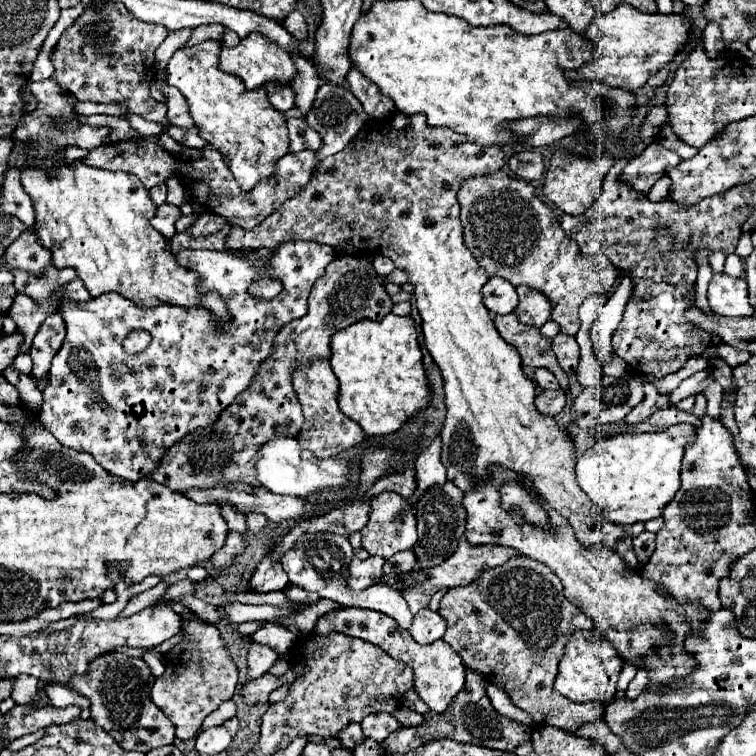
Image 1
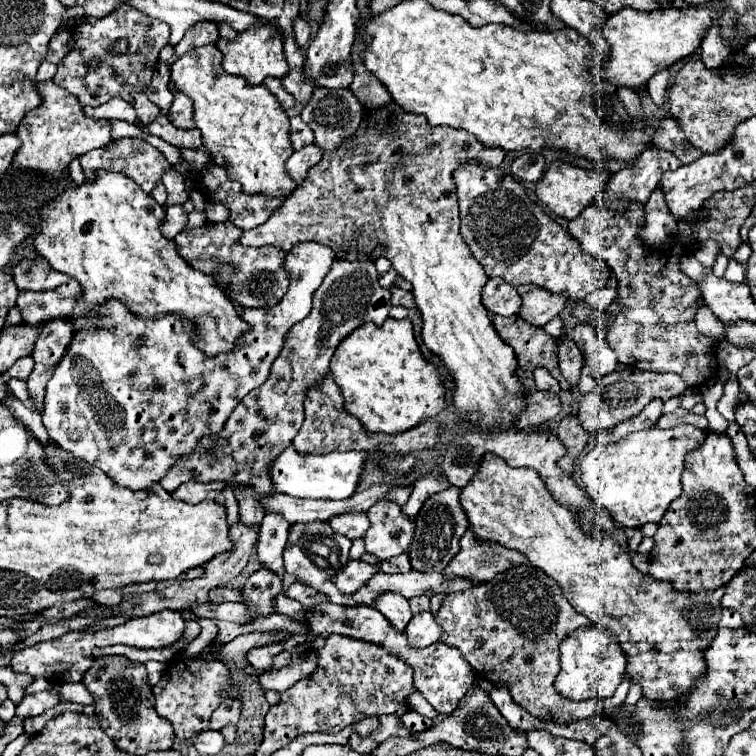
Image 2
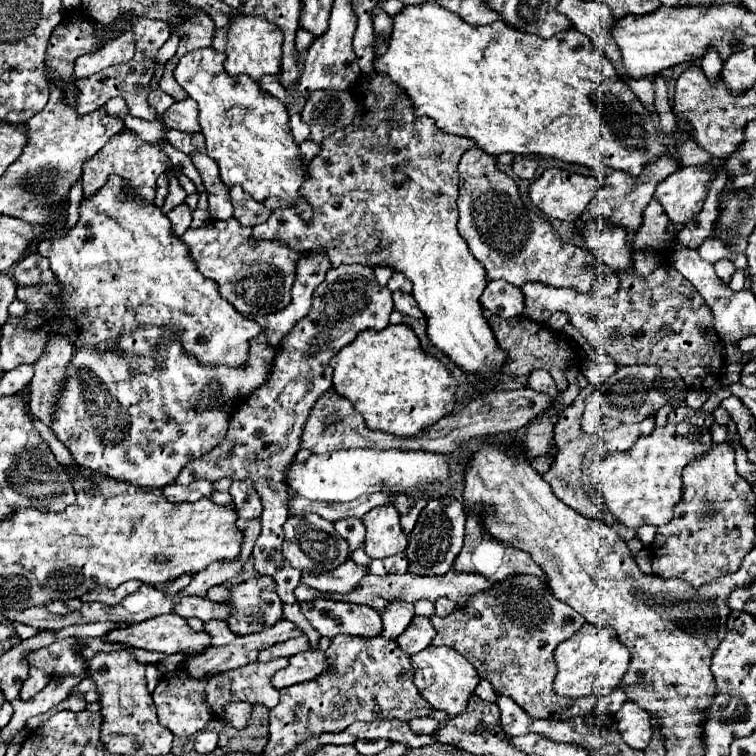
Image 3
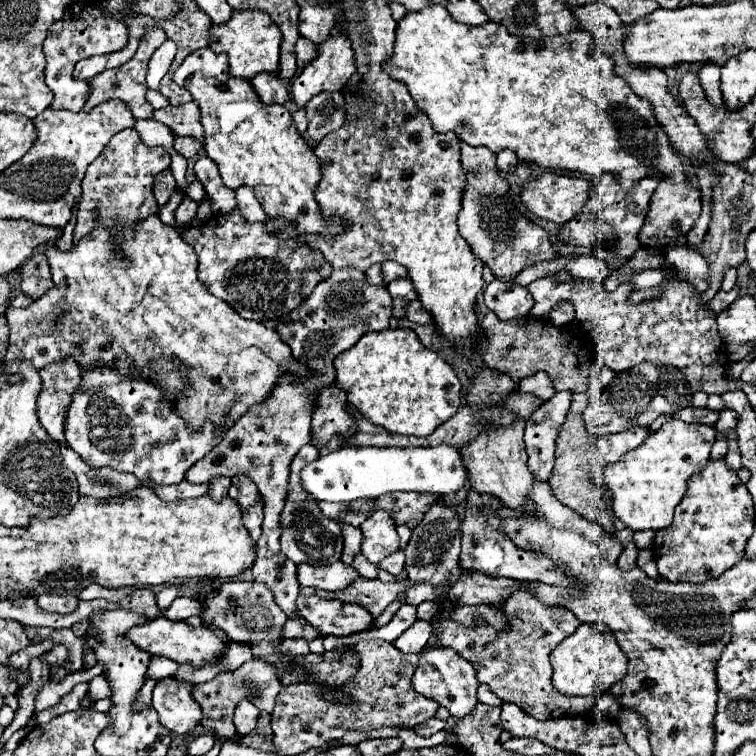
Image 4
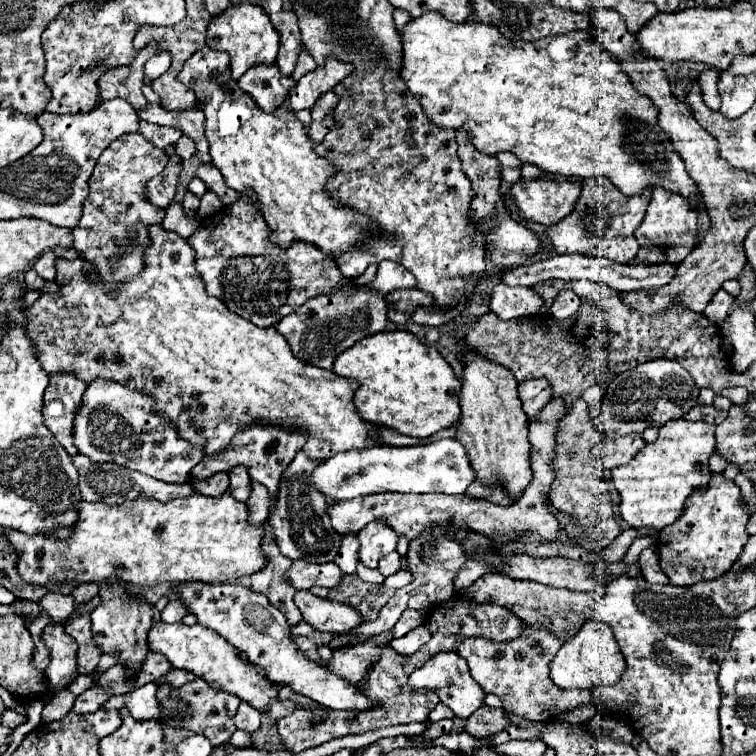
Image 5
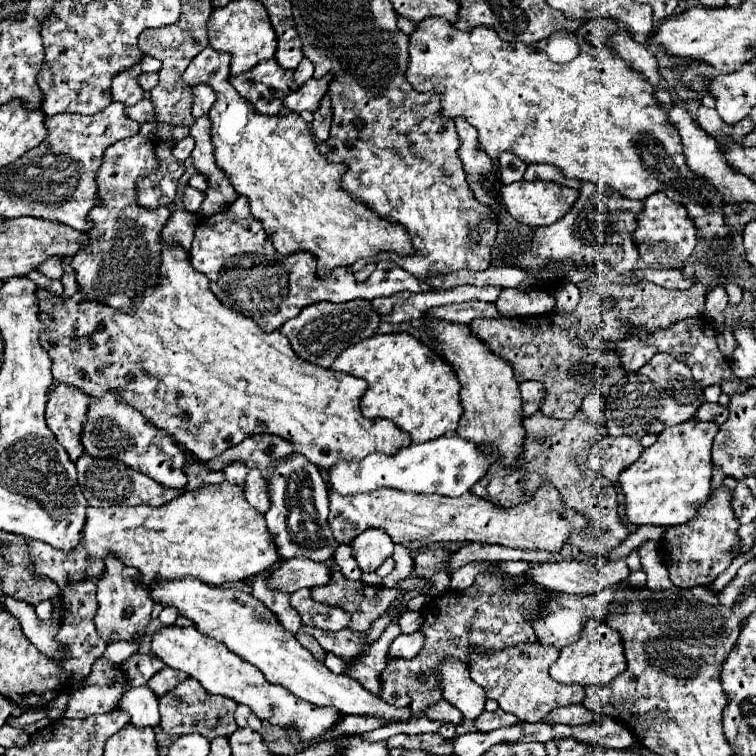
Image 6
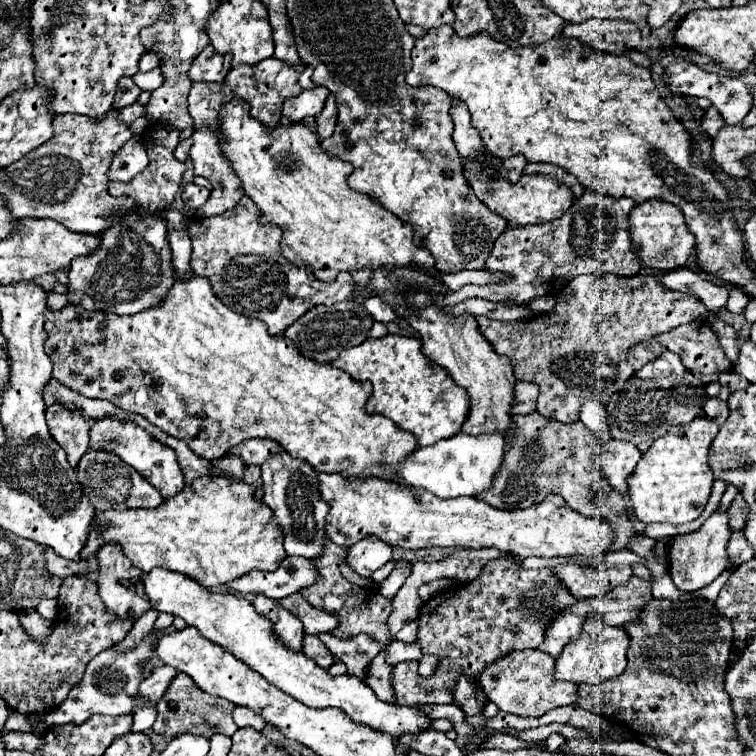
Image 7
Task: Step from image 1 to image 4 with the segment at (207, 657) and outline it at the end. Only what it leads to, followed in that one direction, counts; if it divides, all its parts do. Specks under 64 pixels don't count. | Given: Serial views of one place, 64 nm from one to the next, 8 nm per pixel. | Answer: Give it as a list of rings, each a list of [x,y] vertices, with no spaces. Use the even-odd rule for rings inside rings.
[[[174,676],[158,680],[152,706],[158,710],[160,724],[174,734],[190,734],[200,726],[202,708],[192,696],[192,684]]]

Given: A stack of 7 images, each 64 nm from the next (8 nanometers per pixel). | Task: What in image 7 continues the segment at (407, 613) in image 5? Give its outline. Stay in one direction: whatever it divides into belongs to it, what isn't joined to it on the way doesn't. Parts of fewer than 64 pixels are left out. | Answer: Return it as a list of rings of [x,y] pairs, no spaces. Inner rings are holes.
[[[414,618],[414,620],[406,620],[406,622],[404,622],[404,628],[398,632],[396,638],[408,642],[408,640],[414,640],[416,634],[418,634],[418,620]]]

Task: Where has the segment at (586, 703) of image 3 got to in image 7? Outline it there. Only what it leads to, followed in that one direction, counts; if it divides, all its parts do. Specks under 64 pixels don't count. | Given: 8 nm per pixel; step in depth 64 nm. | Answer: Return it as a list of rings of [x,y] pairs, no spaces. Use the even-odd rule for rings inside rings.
[[[514,650],[508,656],[498,658],[496,662],[488,664],[476,678],[476,682],[482,686],[482,692],[490,702],[494,702],[500,710],[524,716],[524,718],[538,718],[546,714],[552,708],[574,704],[578,698],[578,686],[574,682],[562,684],[556,682],[552,676],[556,658],[552,658],[546,652],[534,650]]]

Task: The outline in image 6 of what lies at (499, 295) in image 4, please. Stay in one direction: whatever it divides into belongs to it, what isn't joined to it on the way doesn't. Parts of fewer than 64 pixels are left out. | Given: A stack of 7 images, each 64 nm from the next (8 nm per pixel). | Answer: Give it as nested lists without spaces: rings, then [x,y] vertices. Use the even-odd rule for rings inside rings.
[[[502,288],[500,296],[494,304],[504,318],[516,318],[516,316],[546,314],[554,308],[554,302],[556,302],[554,296],[544,290]]]

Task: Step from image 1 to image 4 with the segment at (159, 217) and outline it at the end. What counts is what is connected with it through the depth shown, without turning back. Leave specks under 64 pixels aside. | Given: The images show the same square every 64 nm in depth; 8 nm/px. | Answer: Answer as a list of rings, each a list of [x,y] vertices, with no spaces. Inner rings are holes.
[[[184,198],[182,204],[178,206],[178,210],[174,212],[174,220],[176,220],[176,226],[178,226],[180,232],[186,230],[186,226],[190,226],[190,222],[194,220],[194,216],[196,216],[196,208],[198,208],[198,204],[192,202],[190,198]]]

